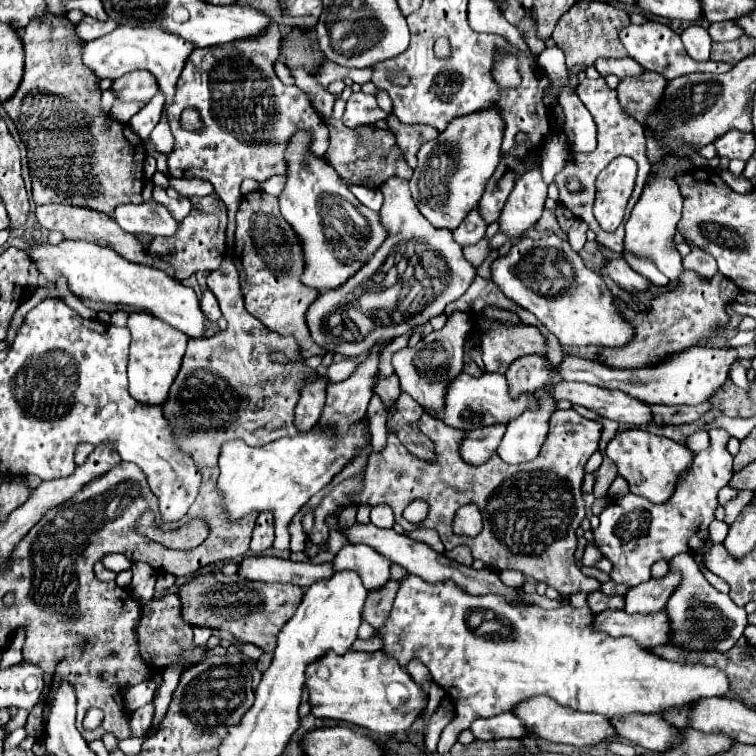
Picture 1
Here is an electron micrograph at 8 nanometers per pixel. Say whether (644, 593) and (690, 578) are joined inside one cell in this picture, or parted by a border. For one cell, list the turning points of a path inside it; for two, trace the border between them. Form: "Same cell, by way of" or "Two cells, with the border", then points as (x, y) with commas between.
Two cells, with the border (664, 611), (669, 596), (675, 591), (680, 582), (680, 574), (670, 571)

